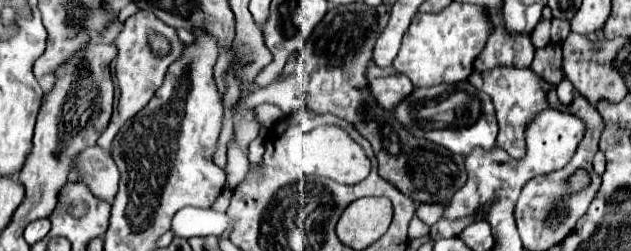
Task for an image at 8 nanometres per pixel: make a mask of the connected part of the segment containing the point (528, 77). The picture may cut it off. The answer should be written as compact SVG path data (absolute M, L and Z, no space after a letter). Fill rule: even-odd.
M496 66L486 72L472 72L468 76L468 82L478 90L488 92L488 96L492 98L496 116L500 120L498 146L502 150L506 150L512 158L518 158L518 160L522 160L526 156L526 128L528 128L528 124L532 124L532 118L546 108L562 108L556 90L547 91L546 94L544 82L530 68L518 70L512 66Z

